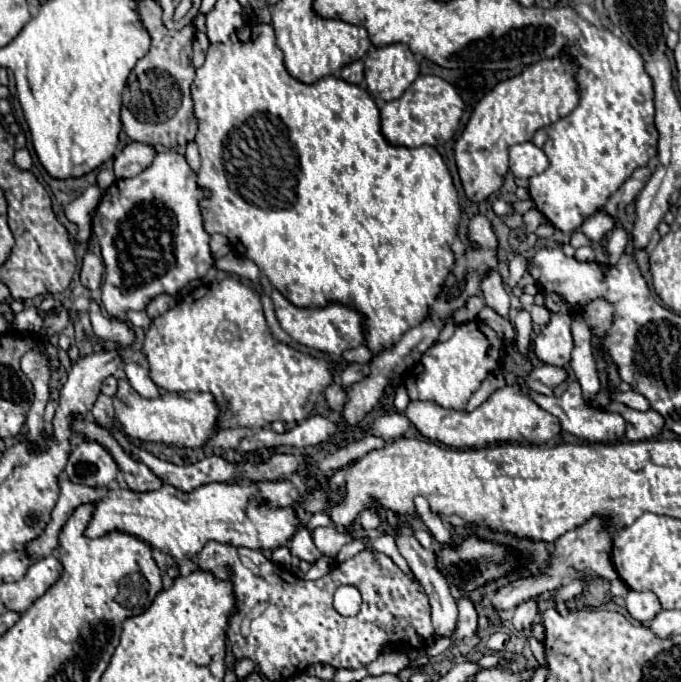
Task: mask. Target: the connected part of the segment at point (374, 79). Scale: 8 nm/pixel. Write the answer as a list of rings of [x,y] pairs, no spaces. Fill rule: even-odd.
[[[401,43],[369,51],[363,65],[369,93],[383,101],[399,99],[419,75],[411,49]]]

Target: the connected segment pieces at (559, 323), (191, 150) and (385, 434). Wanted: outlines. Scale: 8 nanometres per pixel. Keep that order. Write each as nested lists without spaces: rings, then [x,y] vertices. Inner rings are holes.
[[[553,313],[551,321],[533,341],[533,353],[547,365],[567,365],[573,347],[571,317],[563,313]]]
[[[189,141],[189,143],[187,143],[185,159],[187,159],[187,163],[189,163],[189,167],[191,167],[193,171],[199,169],[199,153],[197,153],[197,145],[195,145],[195,141]]]
[[[389,411],[389,413],[381,415],[381,417],[373,423],[371,433],[387,441],[387,439],[397,439],[397,437],[401,437],[407,429],[409,429],[409,419],[403,417],[403,415],[399,415],[397,411]]]

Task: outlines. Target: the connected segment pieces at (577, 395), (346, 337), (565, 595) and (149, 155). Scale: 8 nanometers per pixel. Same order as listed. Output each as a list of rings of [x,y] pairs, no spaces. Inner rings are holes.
[[[577,381],[569,383],[569,387],[565,389],[565,393],[561,397],[547,397],[547,395],[539,395],[539,393],[529,393],[529,395],[533,397],[533,401],[537,401],[539,407],[543,407],[551,415],[559,417],[561,427],[579,439],[585,439],[589,443],[615,443],[625,437],[625,419],[619,413],[611,413],[611,411],[599,409],[599,407],[593,407],[591,403],[587,403],[583,399],[583,391]]]
[[[275,289],[271,293],[271,299],[273,299],[275,313],[277,313],[277,319],[283,327],[283,331],[289,333],[301,345],[307,345],[311,349],[319,349],[319,351],[325,351],[325,353],[339,357],[345,349],[349,349],[349,347],[353,349],[353,347],[365,343],[363,317],[355,309],[349,309],[349,307],[339,305],[339,303],[329,303],[327,307],[319,307],[319,309],[299,309],[299,307],[291,305]]]
[[[573,579],[571,583],[565,583],[551,599],[553,601],[567,601],[567,599],[571,599],[571,597],[577,597],[577,595],[581,595],[583,593],[583,581],[579,581],[579,579]]]
[[[131,141],[117,157],[115,157],[115,175],[117,179],[135,177],[143,169],[147,169],[155,157],[155,147]]]

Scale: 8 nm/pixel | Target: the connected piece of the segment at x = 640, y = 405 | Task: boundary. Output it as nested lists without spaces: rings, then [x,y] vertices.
[[[627,391],[627,393],[613,393],[611,395],[613,401],[621,401],[625,405],[629,405],[631,409],[637,409],[637,411],[645,411],[649,409],[649,401],[645,395],[637,393],[637,391]]]

